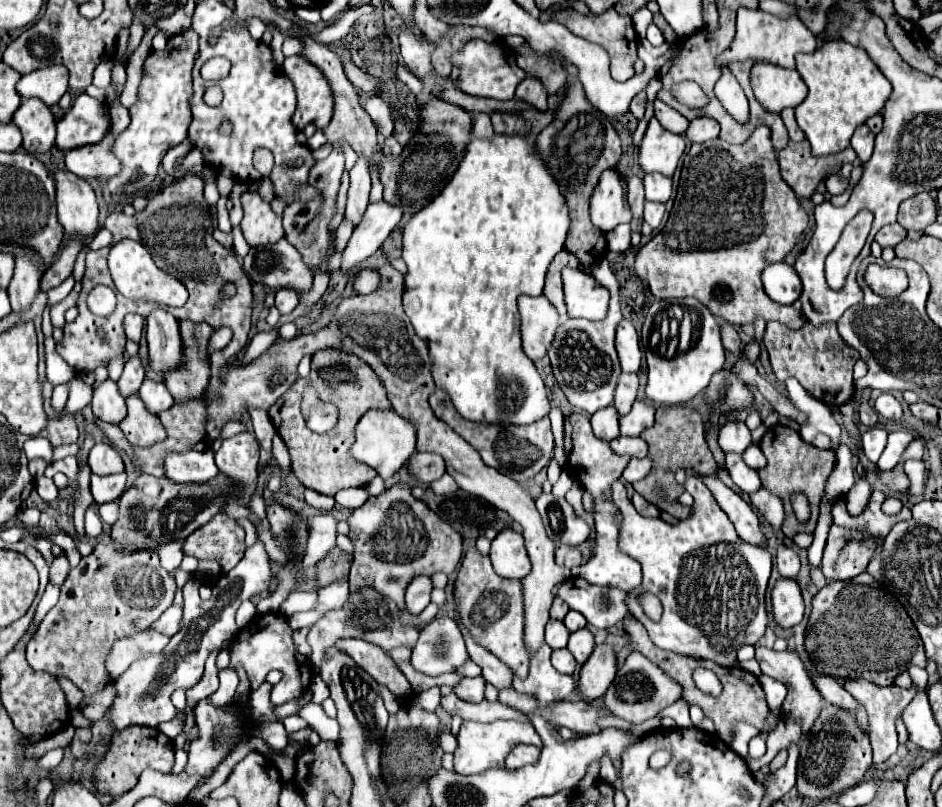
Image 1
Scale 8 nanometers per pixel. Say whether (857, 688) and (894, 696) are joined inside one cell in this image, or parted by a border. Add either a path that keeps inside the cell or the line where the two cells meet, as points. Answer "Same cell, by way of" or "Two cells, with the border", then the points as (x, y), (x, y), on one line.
Same cell, by way of (876, 691)

